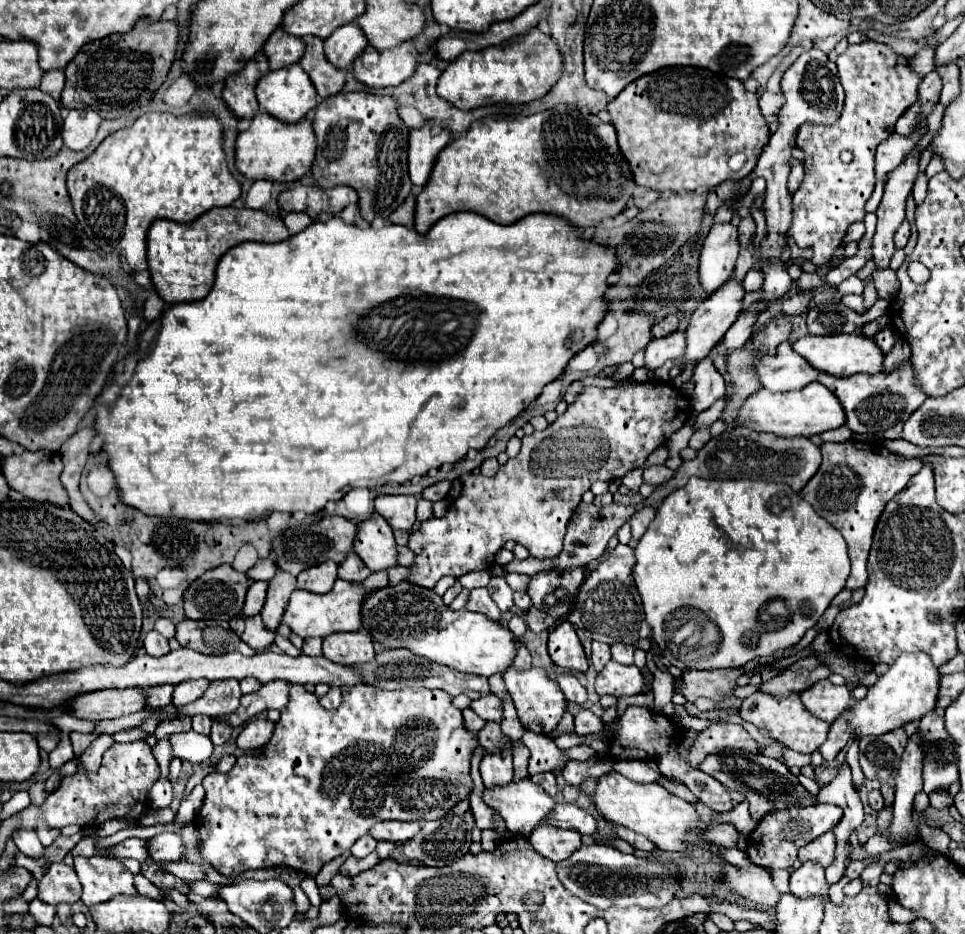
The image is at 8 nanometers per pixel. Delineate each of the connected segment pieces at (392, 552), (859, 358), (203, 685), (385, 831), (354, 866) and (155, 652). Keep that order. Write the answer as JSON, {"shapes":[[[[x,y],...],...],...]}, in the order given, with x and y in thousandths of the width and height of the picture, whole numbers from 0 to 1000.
{"shapes":[[[[387,549],[380,558],[372,560],[368,592],[384,611],[399,611],[411,607],[411,581],[405,562]]],[[[882,357],[882,359],[834,359],[828,361],[826,365],[822,365],[822,374],[847,397],[851,399],[859,399],[863,404],[882,404],[888,399],[894,401],[907,401],[913,397],[915,391],[915,378],[913,374],[907,369],[905,363],[898,363],[894,359]]],[[[202,727],[202,729],[196,729],[196,731],[183,733],[181,742],[179,742],[179,755],[188,757],[188,755],[204,751],[215,740],[217,733],[219,733],[217,727]]],[[[403,879],[403,881],[391,881],[391,885],[384,885],[384,894],[391,900],[424,900],[436,890],[436,881],[416,881],[416,879]]],[[[391,911],[382,913],[382,915],[380,915],[380,918],[376,918],[376,920],[362,918],[362,920],[355,924],[355,928],[353,928],[353,937],[360,937],[360,939],[364,939],[364,937],[370,937],[372,933],[384,930],[384,928],[387,928],[391,922],[393,922],[393,915],[391,915]]],[[[154,676],[150,686],[148,686],[148,693],[150,697],[156,701],[156,703],[167,703],[167,701],[173,701],[175,699],[175,688],[173,684],[163,678],[163,676]]]]}

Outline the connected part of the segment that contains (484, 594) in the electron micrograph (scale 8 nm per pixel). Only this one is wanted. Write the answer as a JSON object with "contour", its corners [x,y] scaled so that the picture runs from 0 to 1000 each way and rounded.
{"contour":[[[496,628],[496,631],[490,631],[488,633],[488,639],[482,648],[484,654],[494,654],[494,656],[501,656],[503,661],[507,661],[509,665],[519,665],[519,654],[517,650],[513,648],[513,643],[509,641],[509,635],[505,628]]]}

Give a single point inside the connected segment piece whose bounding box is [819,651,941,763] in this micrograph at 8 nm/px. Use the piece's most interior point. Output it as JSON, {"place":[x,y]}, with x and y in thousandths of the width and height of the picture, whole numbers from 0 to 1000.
{"place":[940,740]}

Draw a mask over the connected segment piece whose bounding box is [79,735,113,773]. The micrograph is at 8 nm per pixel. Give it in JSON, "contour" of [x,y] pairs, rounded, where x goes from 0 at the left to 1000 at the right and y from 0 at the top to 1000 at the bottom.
{"contour":[[[105,787],[105,789],[101,789],[98,793],[94,793],[94,798],[86,804],[86,808],[82,810],[82,817],[88,821],[88,825],[92,825],[92,828],[101,828],[101,823],[103,823],[103,819],[105,819],[105,810],[107,810],[107,806],[115,800],[115,796],[117,796],[117,791],[113,791],[111,787]]]}

